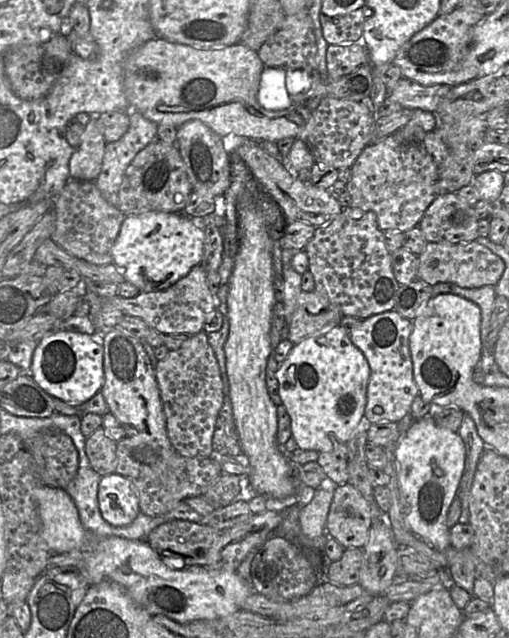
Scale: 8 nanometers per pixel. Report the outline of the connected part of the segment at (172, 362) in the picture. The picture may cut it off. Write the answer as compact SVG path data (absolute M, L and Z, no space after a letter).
M201 331L191 335L177 350L169 350L168 355L158 360L155 366L166 428L172 447L183 456L193 458L210 457L213 451L212 439L216 420L224 401L223 382L218 361L209 344L207 333Z

